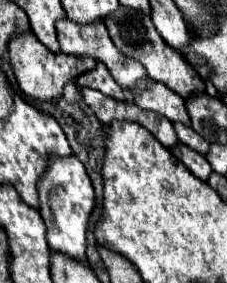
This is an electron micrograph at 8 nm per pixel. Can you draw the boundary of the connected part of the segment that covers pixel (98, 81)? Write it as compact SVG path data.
M97 63L95 71L87 71L87 75L75 79L75 85L77 85L79 93L83 87L91 87L91 89L101 91L103 95L113 97L113 99L125 99L125 91L115 83L115 79L107 71L107 67L103 67L103 63Z

